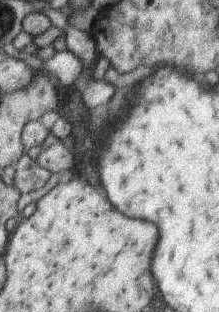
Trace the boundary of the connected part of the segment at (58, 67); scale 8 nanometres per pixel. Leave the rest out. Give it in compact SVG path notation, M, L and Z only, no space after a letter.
M68 49L57 51L53 58L45 62L47 74L52 76L56 84L63 88L71 88L77 84L78 78L83 70L83 62L72 51Z

